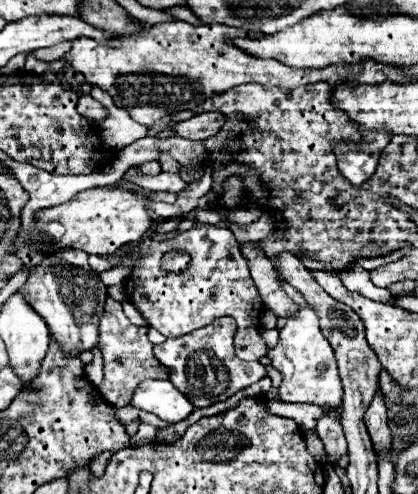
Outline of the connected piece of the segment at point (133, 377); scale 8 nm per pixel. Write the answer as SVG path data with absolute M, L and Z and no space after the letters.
M108 298L104 306L104 316L100 320L100 340L98 348L104 356L104 380L98 386L100 394L116 408L122 408L130 404L132 390L138 386L138 382L146 378L168 378L168 368L164 368L152 354L152 342L146 336L146 326L134 326L126 314L122 312L122 304Z

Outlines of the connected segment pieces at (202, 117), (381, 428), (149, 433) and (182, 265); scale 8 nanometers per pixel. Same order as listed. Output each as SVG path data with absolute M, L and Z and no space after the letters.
M202 112L202 114L192 116L190 120L178 122L174 128L178 136L192 138L192 140L206 140L218 134L224 122L226 122L226 116L220 112Z
M376 394L364 414L364 422L366 422L372 442L376 446L376 452L386 452L392 446L392 438L390 438L390 430L388 430L386 420L388 418L386 418L384 398L380 394Z
M142 424L142 426L138 428L138 432L136 432L136 438L132 438L130 444L132 444L132 446L140 446L140 444L144 444L144 442L150 442L150 440L156 438L156 432L158 432L158 430L156 430L154 426Z
M170 252L170 254L164 256L164 262L162 264L164 264L166 270L180 272L180 270L186 270L188 268L188 262L190 262L188 254L184 254L184 252Z

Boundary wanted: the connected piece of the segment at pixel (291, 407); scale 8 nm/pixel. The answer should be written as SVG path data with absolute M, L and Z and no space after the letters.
M280 400L268 402L268 410L272 414L292 418L298 426L304 426L304 428L314 428L316 422L318 422L318 418L320 418L320 414L326 412L320 406L310 406L310 404L284 404Z

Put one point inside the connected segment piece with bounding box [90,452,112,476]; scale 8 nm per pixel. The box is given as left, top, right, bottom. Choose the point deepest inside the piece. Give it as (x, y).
(97, 465)

